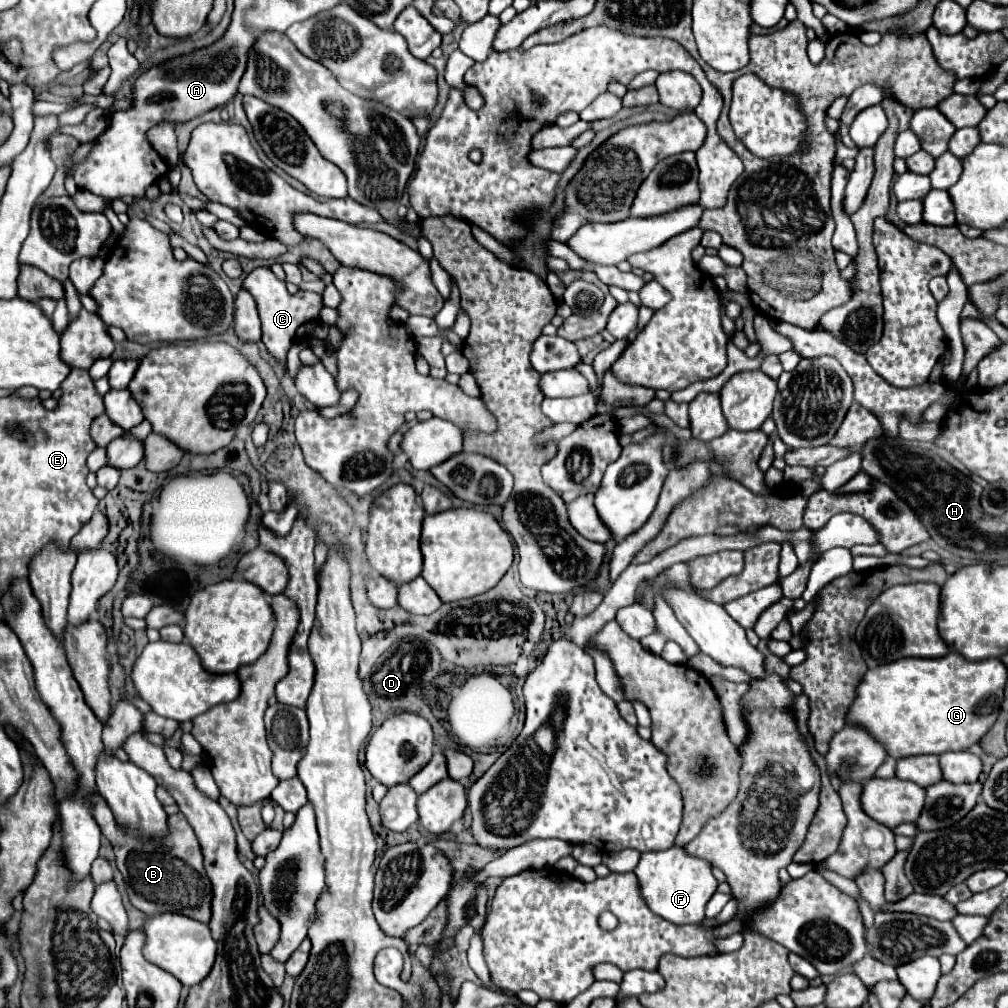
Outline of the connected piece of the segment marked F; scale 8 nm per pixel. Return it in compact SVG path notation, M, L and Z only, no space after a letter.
M674 846L672 850L660 850L654 854L642 854L640 864L634 870L638 878L638 888L644 902L650 910L672 922L672 924L698 924L704 918L706 902L716 892L718 880L714 878L710 864L706 860L684 854L682 848Z

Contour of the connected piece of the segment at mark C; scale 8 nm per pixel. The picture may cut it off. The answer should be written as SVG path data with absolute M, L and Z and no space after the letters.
M256 268L246 278L242 288L246 288L258 306L258 314L262 320L262 342L266 350L280 362L286 364L286 354L296 342L308 340L308 334L314 332L322 324L320 312L324 306L320 294L305 291L305 305L300 304L299 295L292 295L288 292L286 282L279 280L272 274L270 268Z

